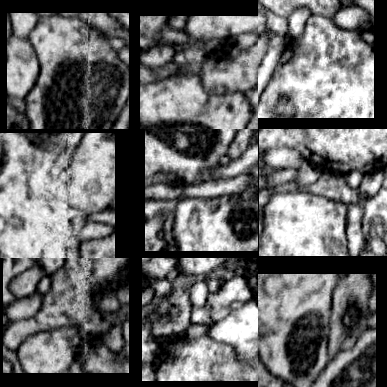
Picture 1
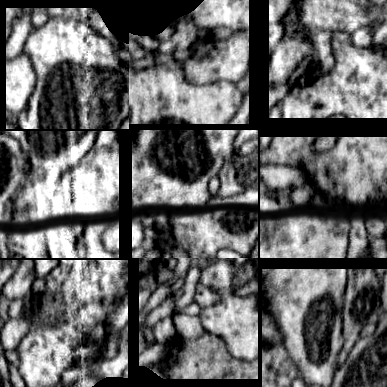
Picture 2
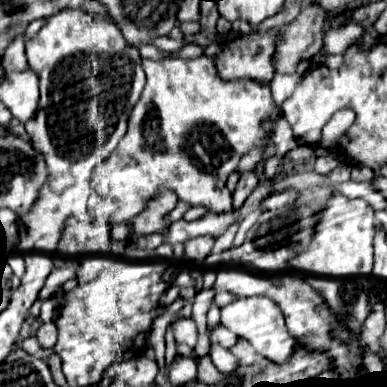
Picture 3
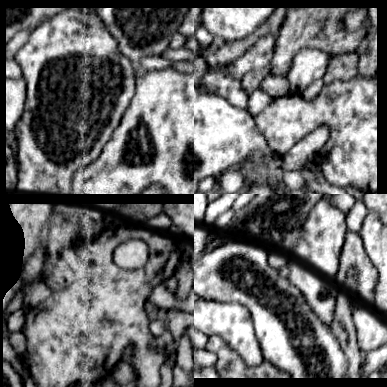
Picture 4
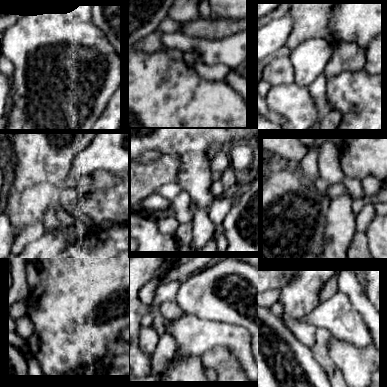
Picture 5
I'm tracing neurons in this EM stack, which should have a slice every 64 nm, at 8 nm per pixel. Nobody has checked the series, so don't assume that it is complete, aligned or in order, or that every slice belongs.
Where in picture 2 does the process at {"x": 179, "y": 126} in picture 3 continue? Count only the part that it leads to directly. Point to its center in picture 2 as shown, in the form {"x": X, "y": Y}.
{"x": 174, "y": 139}

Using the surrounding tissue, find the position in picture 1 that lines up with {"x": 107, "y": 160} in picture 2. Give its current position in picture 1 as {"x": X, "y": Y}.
{"x": 104, "y": 146}

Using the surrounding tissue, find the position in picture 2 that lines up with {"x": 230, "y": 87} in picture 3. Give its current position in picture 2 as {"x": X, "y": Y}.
{"x": 206, "y": 93}

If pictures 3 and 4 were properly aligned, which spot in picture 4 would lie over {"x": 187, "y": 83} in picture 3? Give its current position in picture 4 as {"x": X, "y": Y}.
{"x": 177, "y": 95}

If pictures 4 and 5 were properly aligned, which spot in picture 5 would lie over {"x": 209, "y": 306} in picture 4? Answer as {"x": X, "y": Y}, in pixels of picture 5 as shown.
{"x": 204, "y": 324}

